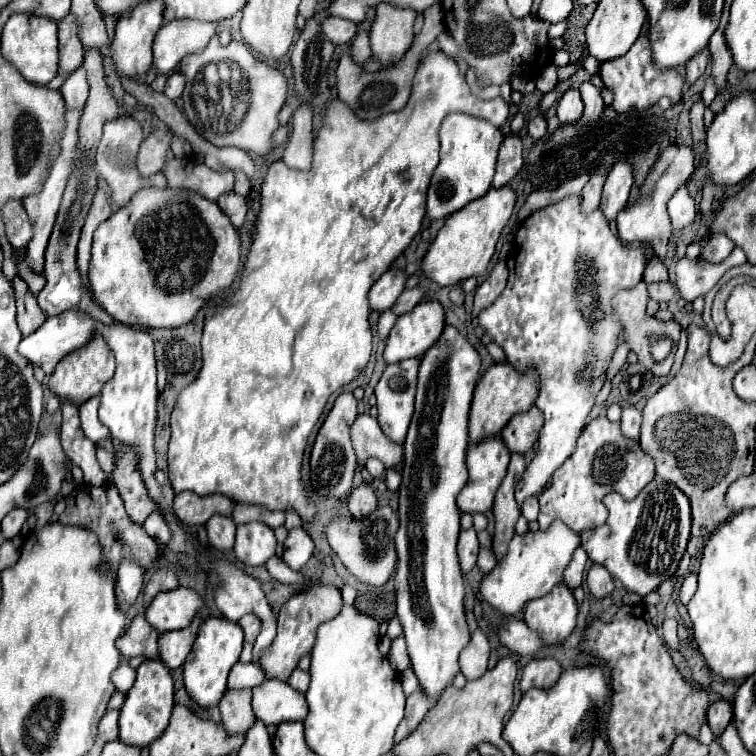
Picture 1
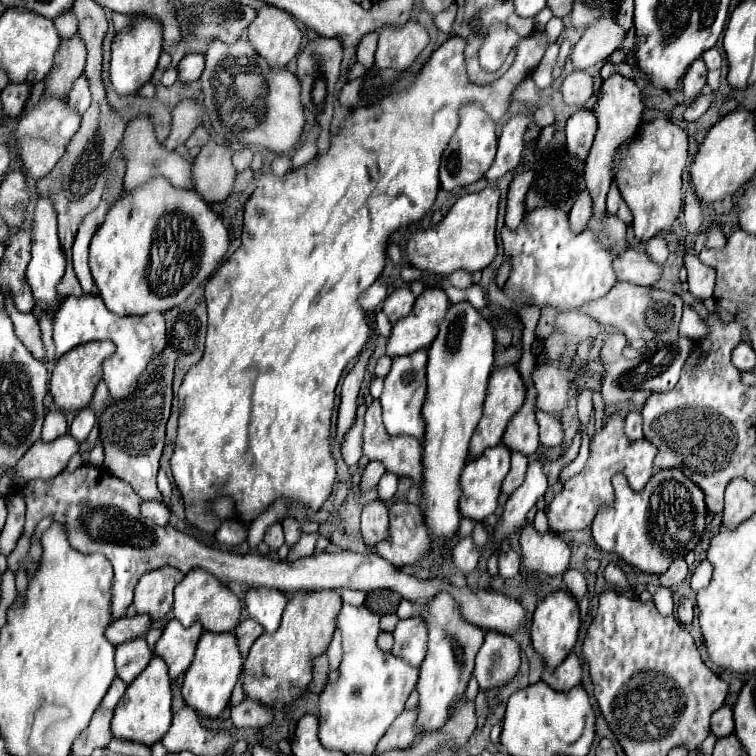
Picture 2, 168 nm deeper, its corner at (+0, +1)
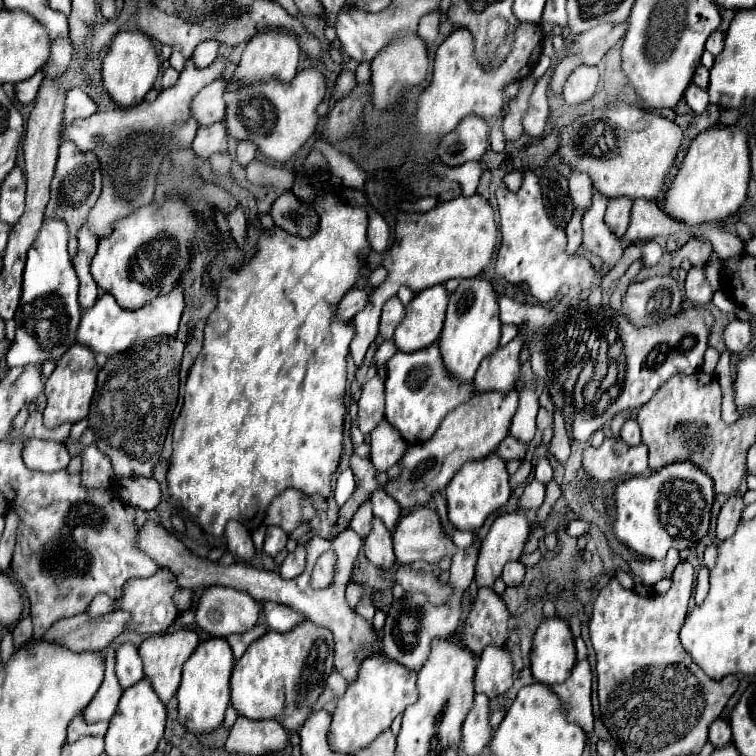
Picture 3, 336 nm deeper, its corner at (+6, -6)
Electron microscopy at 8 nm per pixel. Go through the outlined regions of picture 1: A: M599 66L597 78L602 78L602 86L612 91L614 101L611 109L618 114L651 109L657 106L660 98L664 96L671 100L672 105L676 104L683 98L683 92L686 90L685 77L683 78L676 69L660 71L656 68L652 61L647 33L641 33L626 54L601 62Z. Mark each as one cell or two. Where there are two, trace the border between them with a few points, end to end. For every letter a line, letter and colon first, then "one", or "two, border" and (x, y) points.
A: one

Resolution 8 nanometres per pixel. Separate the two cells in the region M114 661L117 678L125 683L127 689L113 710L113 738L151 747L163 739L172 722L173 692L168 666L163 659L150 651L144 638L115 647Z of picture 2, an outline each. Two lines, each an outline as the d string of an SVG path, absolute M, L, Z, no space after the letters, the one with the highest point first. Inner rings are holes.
M144 638L134 639L115 647L115 668L117 678L128 686L146 667L153 653Z
M153 654L148 666L127 686L120 702L114 708L111 731L113 738L131 741L151 747L167 734L172 722L173 692L168 666L163 659Z

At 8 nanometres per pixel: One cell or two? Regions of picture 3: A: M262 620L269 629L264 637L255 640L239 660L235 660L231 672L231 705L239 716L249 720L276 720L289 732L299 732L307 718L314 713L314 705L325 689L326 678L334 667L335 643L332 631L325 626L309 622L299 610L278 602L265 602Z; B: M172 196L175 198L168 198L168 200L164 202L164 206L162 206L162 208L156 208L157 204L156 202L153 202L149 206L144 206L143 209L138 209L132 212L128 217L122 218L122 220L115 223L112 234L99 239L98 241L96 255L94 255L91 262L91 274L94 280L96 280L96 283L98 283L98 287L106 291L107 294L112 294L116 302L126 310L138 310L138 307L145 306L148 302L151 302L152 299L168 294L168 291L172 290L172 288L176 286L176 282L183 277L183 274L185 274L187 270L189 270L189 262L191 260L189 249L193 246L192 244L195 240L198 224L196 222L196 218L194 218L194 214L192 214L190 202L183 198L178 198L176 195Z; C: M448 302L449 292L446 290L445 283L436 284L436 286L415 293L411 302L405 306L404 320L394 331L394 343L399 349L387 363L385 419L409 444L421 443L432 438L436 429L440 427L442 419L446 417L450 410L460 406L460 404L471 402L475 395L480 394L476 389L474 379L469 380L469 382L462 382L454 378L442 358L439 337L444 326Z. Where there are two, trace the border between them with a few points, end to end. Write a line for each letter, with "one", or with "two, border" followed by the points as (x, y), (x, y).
A: two, border (306, 620), (301, 621), (287, 631), (269, 630)
B: one
C: two, border (438, 341), (435, 340), (425, 347), (413, 351), (398, 349)

